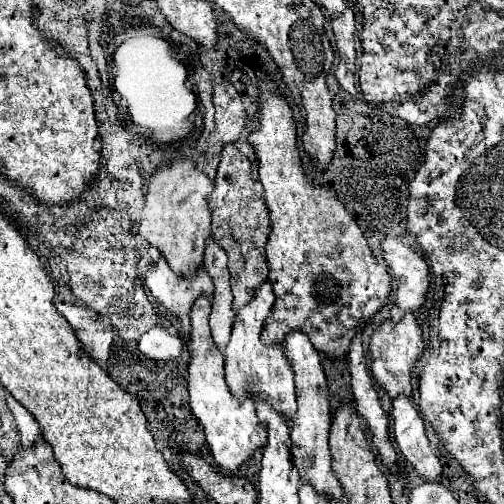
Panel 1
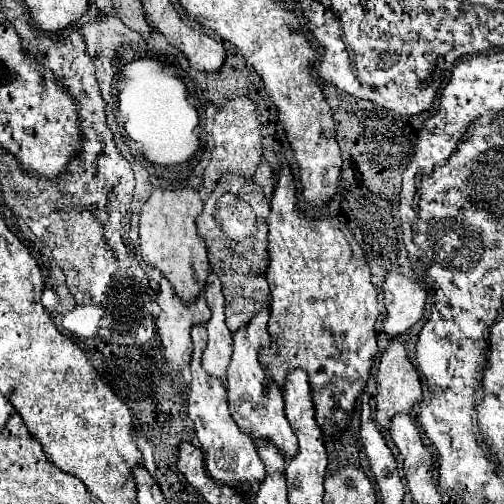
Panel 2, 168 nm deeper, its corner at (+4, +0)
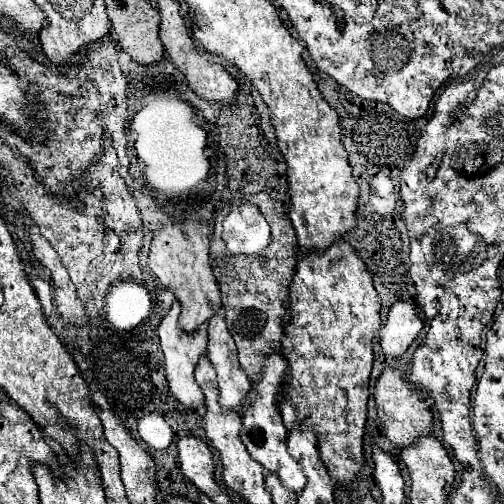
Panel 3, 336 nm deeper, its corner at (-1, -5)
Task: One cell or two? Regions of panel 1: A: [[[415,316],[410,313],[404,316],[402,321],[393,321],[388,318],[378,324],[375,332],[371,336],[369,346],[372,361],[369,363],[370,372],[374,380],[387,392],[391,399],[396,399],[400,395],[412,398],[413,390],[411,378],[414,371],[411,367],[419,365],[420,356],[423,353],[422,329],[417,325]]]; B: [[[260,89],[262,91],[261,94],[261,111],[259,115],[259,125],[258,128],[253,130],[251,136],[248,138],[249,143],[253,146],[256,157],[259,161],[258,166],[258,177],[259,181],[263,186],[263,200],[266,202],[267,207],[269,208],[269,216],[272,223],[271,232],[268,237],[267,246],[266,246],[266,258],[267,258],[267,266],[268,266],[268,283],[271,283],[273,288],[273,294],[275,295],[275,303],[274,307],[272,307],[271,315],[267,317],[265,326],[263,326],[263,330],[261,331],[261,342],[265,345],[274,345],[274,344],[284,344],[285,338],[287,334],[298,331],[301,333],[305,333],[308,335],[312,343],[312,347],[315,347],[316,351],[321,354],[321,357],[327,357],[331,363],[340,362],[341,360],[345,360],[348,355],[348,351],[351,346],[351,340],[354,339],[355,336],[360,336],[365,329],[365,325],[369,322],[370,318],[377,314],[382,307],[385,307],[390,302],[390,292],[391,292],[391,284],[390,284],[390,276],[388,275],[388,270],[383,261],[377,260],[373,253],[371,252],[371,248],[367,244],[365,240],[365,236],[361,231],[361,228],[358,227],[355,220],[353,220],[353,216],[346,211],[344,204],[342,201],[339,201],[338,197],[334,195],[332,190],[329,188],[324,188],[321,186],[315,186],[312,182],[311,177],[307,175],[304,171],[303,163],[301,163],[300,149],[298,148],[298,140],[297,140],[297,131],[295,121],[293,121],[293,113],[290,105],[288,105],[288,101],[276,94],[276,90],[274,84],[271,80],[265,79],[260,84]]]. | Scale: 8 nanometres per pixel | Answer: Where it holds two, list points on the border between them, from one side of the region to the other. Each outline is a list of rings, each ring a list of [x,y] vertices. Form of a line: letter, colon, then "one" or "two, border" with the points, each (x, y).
A: one
B: one

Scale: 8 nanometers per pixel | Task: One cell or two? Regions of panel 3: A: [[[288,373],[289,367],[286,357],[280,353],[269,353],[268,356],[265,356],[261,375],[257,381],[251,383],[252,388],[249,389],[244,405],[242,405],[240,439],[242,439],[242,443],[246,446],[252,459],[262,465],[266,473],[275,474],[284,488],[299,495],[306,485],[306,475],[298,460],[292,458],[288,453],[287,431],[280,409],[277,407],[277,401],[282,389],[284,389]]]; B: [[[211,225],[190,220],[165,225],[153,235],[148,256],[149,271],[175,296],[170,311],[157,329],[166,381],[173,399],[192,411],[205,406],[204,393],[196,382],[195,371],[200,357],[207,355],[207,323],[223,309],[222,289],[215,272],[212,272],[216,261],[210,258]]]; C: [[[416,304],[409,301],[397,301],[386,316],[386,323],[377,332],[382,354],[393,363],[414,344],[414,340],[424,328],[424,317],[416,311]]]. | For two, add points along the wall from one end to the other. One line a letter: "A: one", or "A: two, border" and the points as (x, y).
A: one
B: two, border (175, 301), (180, 307), (177, 323), (182, 329), (191, 333), (200, 325), (206, 324)
C: one

